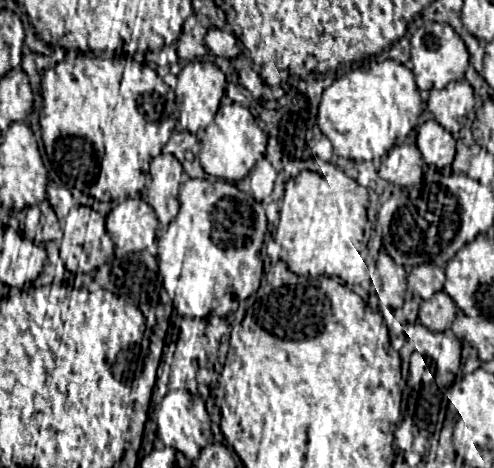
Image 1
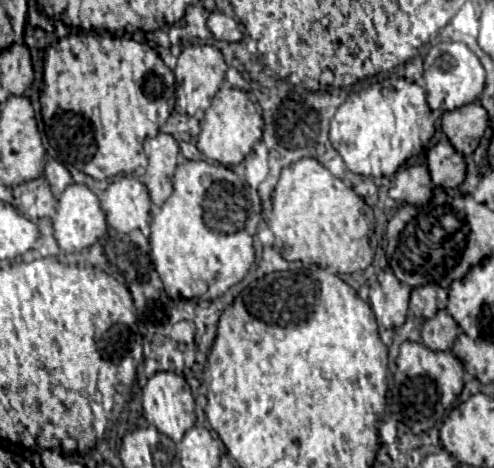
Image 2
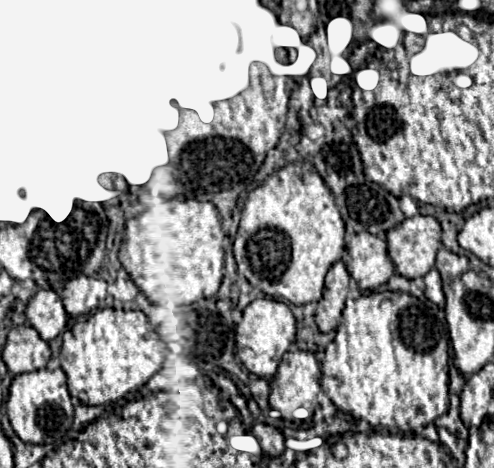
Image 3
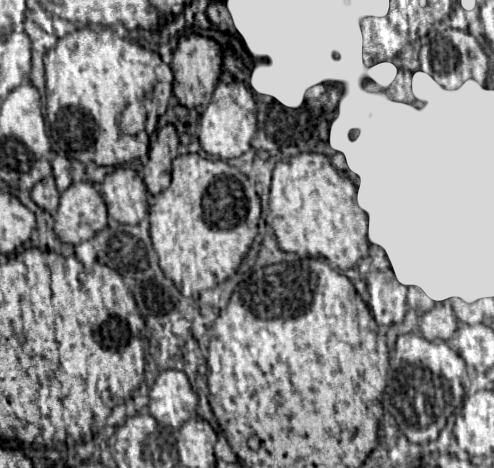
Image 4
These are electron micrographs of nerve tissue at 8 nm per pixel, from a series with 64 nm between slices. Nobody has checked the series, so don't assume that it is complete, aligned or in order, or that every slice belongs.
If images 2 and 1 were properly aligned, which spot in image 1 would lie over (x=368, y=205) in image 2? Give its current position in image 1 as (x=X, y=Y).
(x=360, y=186)

